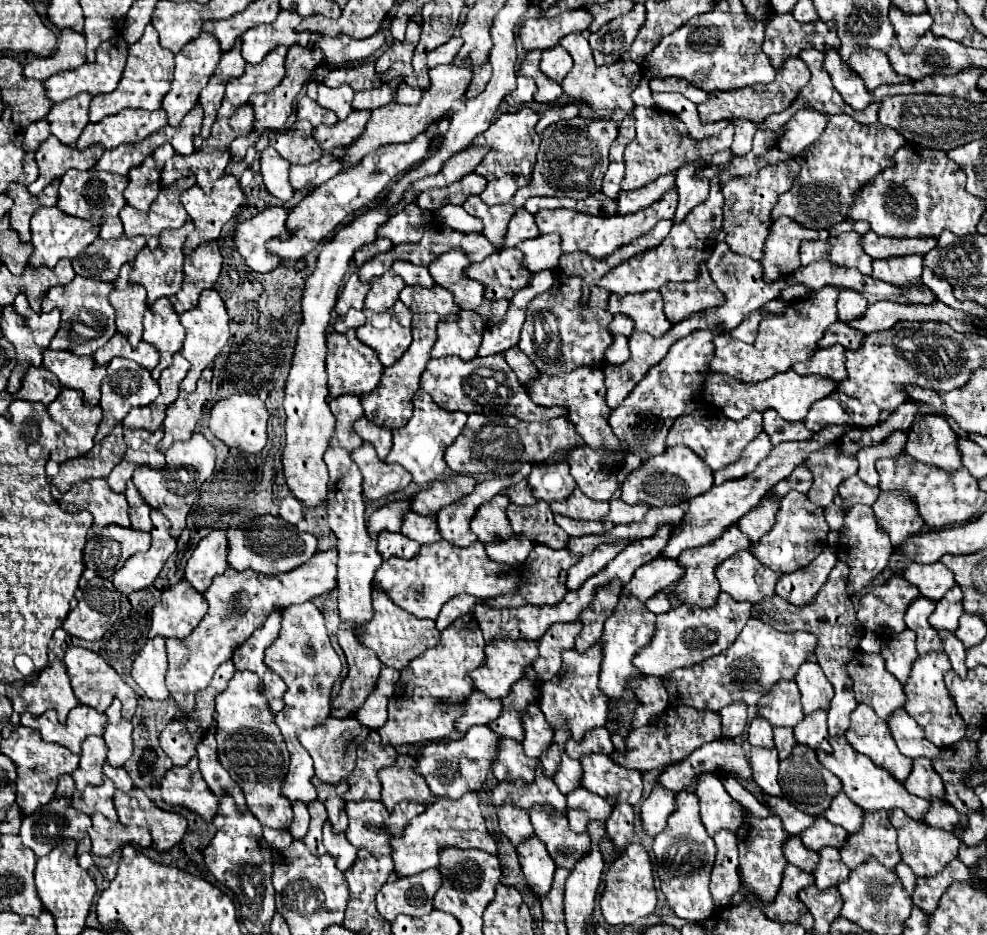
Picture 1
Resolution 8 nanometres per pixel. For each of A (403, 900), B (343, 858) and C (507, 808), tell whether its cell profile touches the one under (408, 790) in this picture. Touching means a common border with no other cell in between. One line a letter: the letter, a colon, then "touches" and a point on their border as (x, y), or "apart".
A: apart
B: apart
C: apart

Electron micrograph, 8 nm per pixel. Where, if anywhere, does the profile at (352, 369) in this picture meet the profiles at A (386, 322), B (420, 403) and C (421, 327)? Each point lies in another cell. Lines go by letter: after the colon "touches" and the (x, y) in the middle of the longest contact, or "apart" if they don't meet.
A: touches (369, 347)
B: apart
C: touches (377, 383)

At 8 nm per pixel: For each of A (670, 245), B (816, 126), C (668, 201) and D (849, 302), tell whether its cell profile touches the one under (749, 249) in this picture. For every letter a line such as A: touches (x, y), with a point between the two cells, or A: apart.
A: touches (723, 206)
B: touches (764, 167)
C: apart
D: apart

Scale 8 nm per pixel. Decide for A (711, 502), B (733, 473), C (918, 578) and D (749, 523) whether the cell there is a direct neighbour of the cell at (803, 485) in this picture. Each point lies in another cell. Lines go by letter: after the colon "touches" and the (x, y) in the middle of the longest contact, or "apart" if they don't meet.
A: touches (788, 475)
B: apart
C: apart
D: touches (774, 497)

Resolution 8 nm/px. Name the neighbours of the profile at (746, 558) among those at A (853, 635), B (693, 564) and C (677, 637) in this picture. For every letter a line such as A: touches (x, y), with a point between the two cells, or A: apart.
A: touches (763, 599)
B: touches (721, 562)
C: touches (736, 599)

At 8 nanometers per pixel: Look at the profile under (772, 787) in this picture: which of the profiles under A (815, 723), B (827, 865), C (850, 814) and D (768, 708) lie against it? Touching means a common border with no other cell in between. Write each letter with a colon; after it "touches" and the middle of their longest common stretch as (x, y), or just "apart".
A: apart
B: apart
C: apart
D: apart

